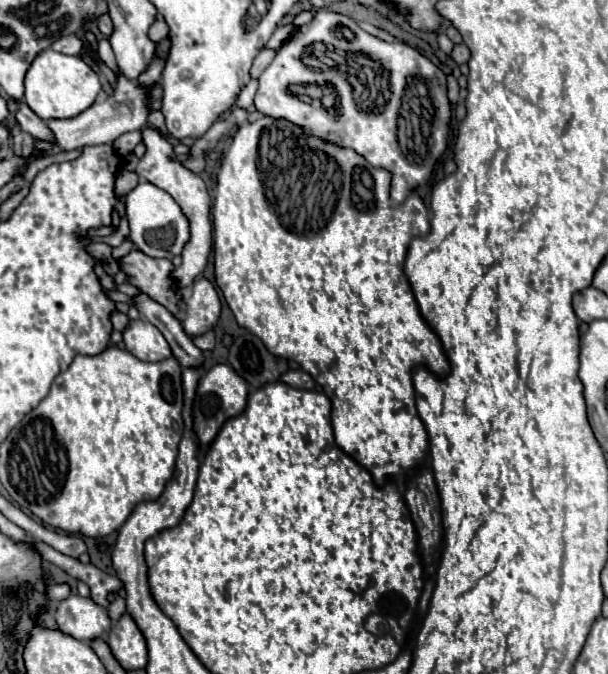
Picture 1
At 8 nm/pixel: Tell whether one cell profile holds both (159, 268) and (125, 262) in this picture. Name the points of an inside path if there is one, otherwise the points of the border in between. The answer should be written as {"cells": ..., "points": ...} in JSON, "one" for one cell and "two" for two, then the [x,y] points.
{"cells":"one","points":[[142,268]]}

